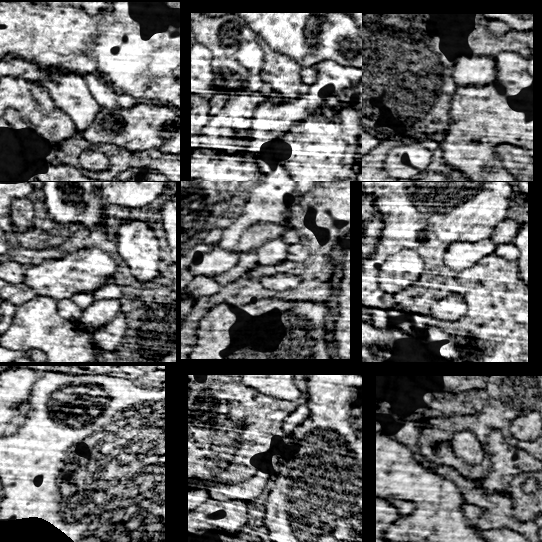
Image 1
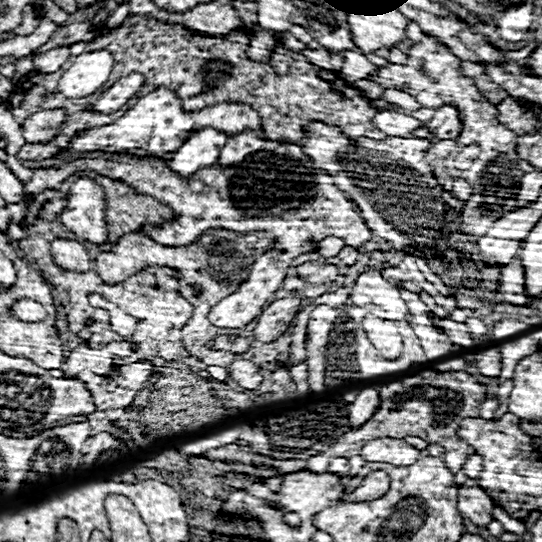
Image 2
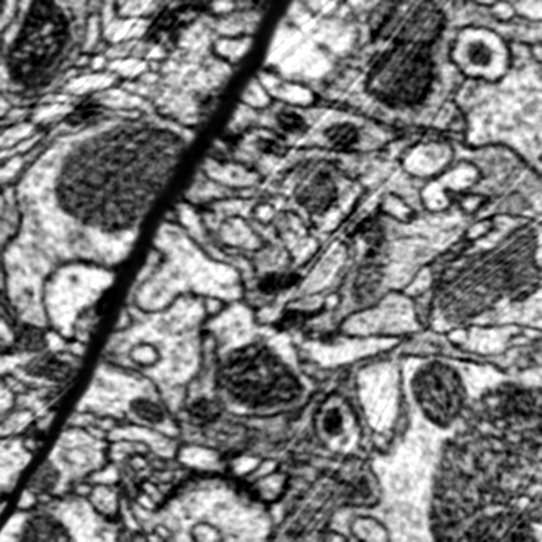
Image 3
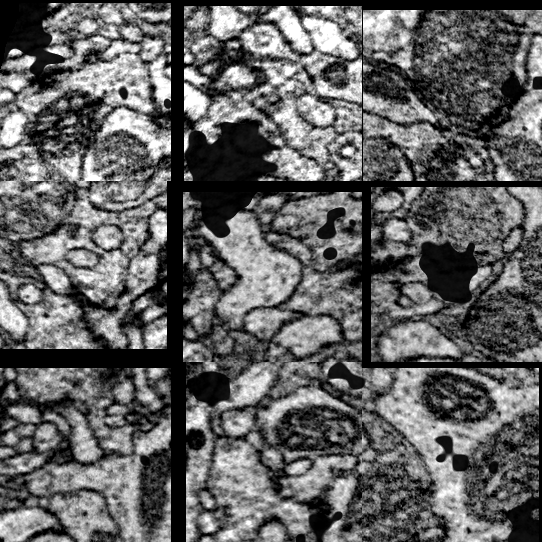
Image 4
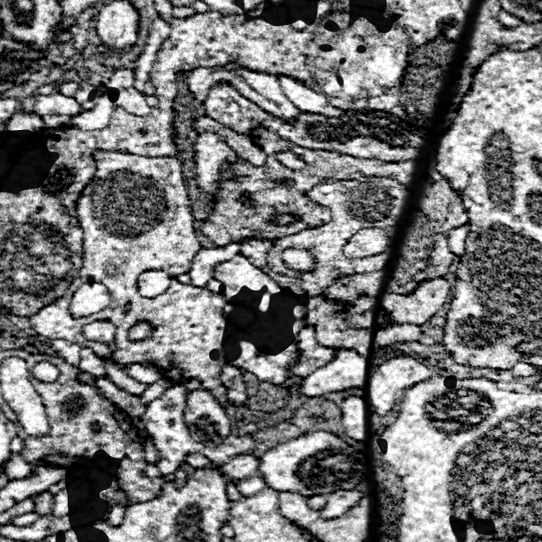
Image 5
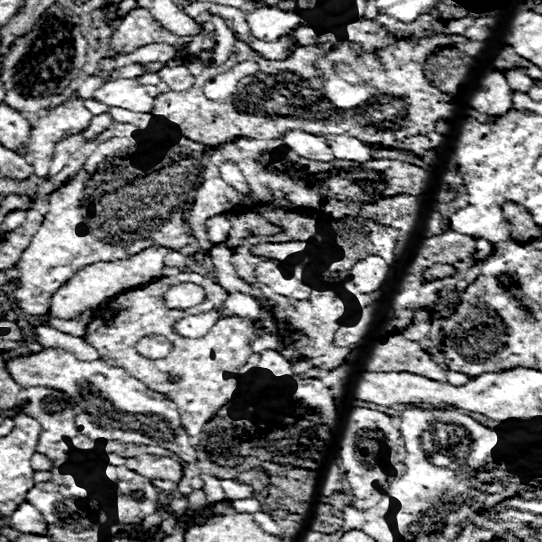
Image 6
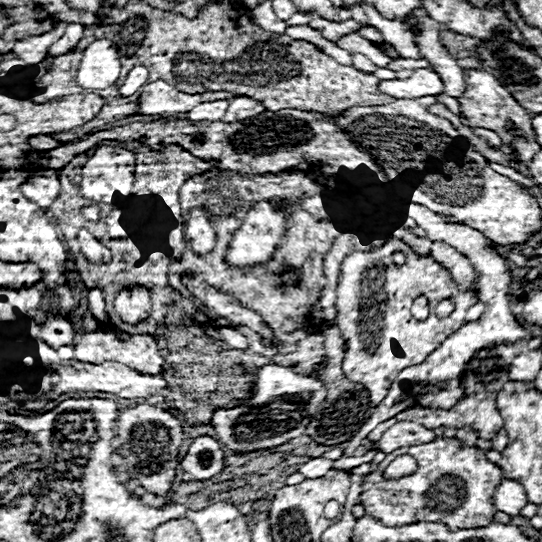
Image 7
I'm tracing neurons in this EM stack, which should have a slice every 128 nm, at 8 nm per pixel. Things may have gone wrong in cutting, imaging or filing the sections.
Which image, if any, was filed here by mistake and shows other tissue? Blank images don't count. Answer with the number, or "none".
none

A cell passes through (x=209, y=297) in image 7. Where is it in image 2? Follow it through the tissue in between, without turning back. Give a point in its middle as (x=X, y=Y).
(x=244, y=372)

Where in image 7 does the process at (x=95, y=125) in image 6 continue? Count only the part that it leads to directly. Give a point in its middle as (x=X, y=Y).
(x=451, y=103)

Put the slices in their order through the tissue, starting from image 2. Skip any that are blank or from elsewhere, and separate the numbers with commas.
2, 7, 6, 3, 1, 5, 4

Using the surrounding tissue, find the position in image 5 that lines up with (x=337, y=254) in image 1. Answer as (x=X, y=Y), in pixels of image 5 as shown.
(x=196, y=100)

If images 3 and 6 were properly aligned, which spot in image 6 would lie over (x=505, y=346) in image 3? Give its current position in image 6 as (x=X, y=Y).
(x=524, y=403)

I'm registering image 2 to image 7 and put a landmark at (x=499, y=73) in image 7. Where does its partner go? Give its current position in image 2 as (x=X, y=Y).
(x=514, y=116)

